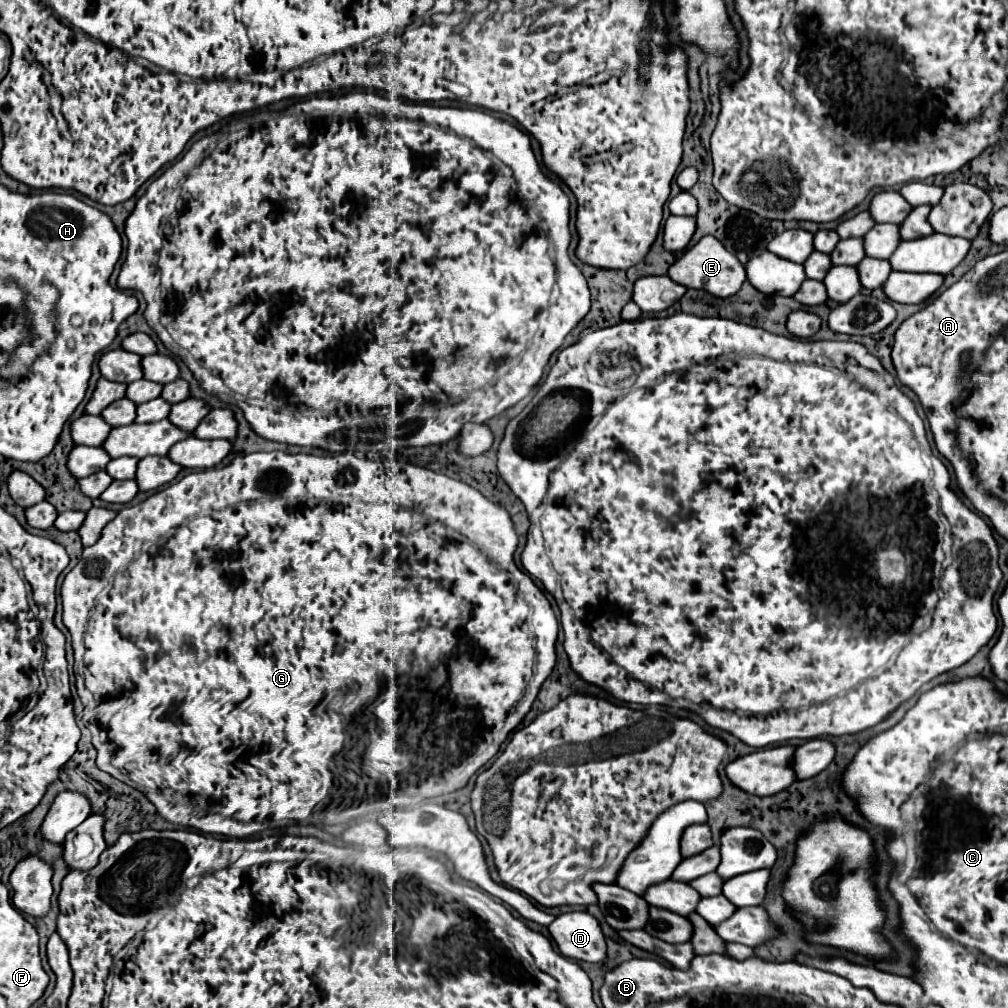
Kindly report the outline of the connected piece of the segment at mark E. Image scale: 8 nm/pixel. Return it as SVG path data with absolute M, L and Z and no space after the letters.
M703 237L699 243L695 243L693 247L689 247L671 267L669 267L669 277L675 283L681 283L685 287L693 287L693 289L705 289L715 297L731 297L735 295L745 277L745 267L739 263L739 259L735 259L733 253L729 253L719 239L715 237Z

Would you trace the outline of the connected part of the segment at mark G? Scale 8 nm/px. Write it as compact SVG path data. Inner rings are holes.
M271 451L271 453L239 455L227 466L195 470L189 475L185 475L179 483L173 483L173 485L153 493L151 497L147 497L145 501L141 501L133 507L121 509L117 513L117 517L103 529L101 539L95 545L87 547L83 551L81 561L65 575L65 581L61 585L63 623L69 629L71 639L73 639L75 685L84 705L82 721L85 723L85 727L91 731L91 741L93 741L93 747L97 749L97 767L101 771L111 773L115 779L139 789L157 807L157 811L163 819L167 819L175 825L197 829L197 831L207 833L207 835L227 835L227 837L237 837L237 839L249 837L253 833L261 833L265 829L283 827L283 825L289 825L289 823L323 823L323 825L349 823L351 819L367 817L369 813L375 813L375 811L383 809L383 805L387 801L391 801L393 797L409 797L409 799L413 799L413 803L417 803L417 801L423 801L423 799L429 799L429 797L439 797L439 795L445 795L445 793L453 793L453 791L465 787L469 777L473 773L477 773L487 761L491 761L491 757L497 755L497 751L499 751L501 743L505 741L505 737L527 715L541 683L551 675L553 665L556 665L555 645L557 642L557 627L559 627L557 617L553 613L551 603L547 605L545 593L533 583L533 579L523 569L517 567L515 557L513 557L515 551L517 551L517 533L515 533L513 521L511 521L509 513L505 511L505 507L489 501L487 497L483 497L479 491L475 491L473 487L469 487L463 481L451 479L447 475L441 475L441 473L435 473L431 469L411 465L411 463L395 463L393 467L389 467L389 465L383 465L383 463L377 463L377 461L359 459L353 453L339 453L339 455L305 455L305 453L299 453L299 455L289 455L289 453L283 453L283 451ZM395 679L397 679L397 685L401 689L407 689L407 691L403 691L403 695L399 695L399 691L393 691L395 687L391 683L395 683ZM423 679L430 680L430 687L428 687L430 691L423 687ZM381 695L383 697L395 697L391 701L393 703L391 707L395 707L395 713L393 713L395 723L383 723L383 725L375 723L375 727L373 727L373 761L371 761L365 755L365 747L367 747L365 743L367 743L367 737L371 735L371 723L361 721L359 717L353 717L353 711L365 711L365 707L369 703L373 703L375 697L381 697Z

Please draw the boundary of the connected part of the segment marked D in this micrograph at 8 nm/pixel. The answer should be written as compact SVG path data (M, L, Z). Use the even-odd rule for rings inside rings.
M571 911L559 915L549 931L559 951L575 961L597 963L607 955L607 941L601 923L587 911Z

